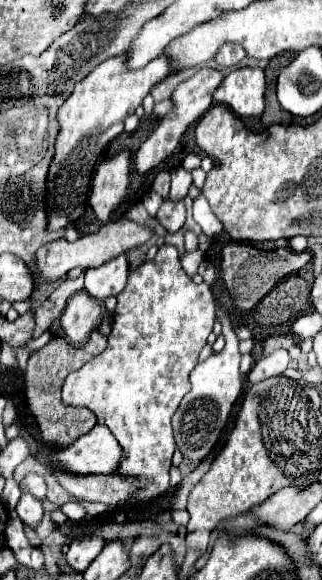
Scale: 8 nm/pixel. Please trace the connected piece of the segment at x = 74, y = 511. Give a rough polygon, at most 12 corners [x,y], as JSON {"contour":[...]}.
{"contour":[[71,501],[61,511],[72,521],[86,516],[79,502]]}

